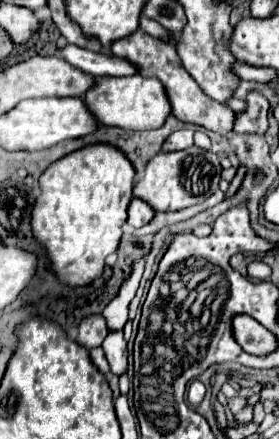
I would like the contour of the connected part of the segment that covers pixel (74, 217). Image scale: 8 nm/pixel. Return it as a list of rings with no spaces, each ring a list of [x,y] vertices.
[[[86,146],[76,150],[58,162],[50,164],[40,176],[40,196],[32,208],[32,236],[44,248],[48,256],[48,266],[58,278],[72,278],[72,288],[82,288],[92,284],[104,272],[104,258],[112,254],[122,236],[122,226],[126,222],[126,210],[134,188],[134,168],[114,146]]]

